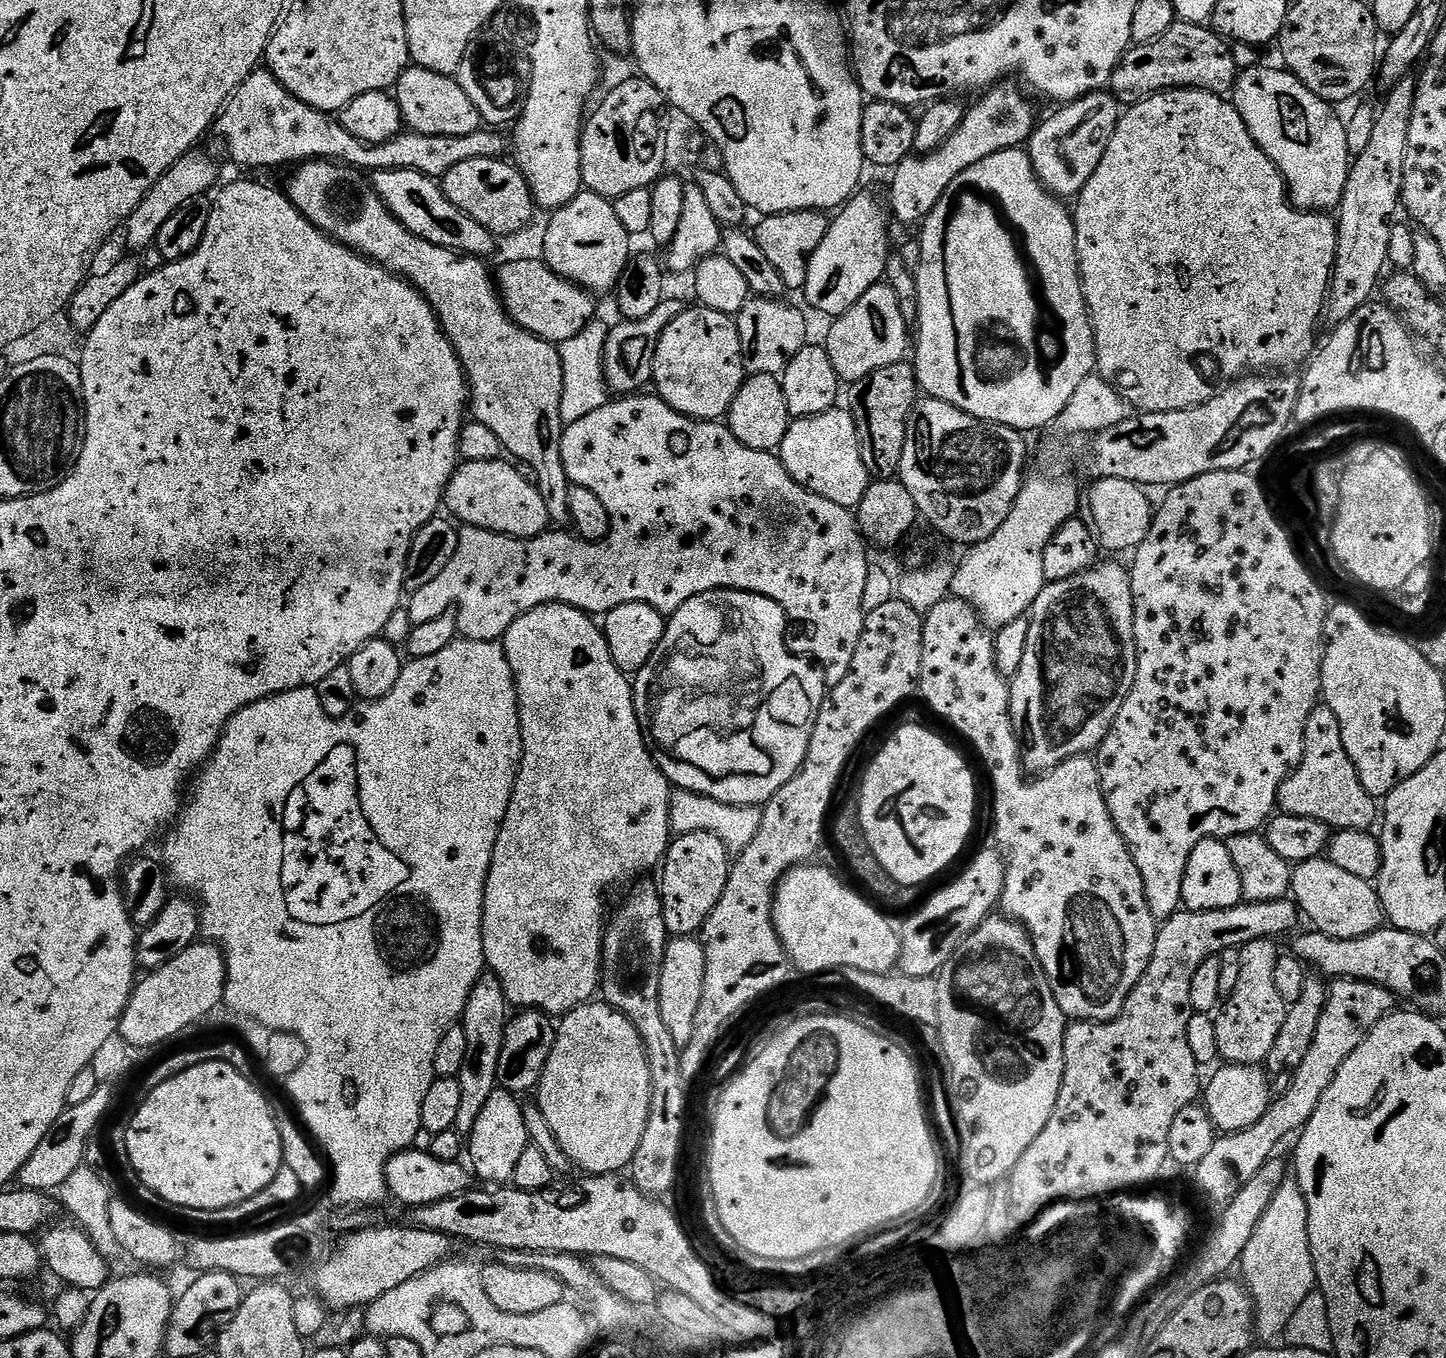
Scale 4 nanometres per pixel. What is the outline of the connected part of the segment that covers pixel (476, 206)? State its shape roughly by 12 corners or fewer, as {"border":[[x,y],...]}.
{"border":[[470,158],[446,198],[497,238],[532,220],[528,180],[504,158]]}

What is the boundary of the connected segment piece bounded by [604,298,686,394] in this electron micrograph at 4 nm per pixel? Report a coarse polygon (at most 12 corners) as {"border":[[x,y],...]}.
{"border":[[666,298],[606,338],[604,373],[616,394],[652,384],[660,336],[685,301]]}

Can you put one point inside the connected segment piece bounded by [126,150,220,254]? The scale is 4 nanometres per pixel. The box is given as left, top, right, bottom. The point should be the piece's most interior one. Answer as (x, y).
(195, 174)

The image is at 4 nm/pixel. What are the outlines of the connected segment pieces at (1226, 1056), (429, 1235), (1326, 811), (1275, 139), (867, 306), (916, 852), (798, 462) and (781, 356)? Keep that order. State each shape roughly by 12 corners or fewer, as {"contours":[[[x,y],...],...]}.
{"contours":[[[1275,939],[1246,942],[1214,1016],[1221,1061],[1263,1065],[1289,1005]],[[355,1229],[319,1265],[329,1309],[359,1309],[453,1255],[444,1232]],[[1334,710],[1310,714],[1285,816],[1369,831],[1378,800],[1358,778]],[[1283,67],[1232,86],[1297,208],[1339,209],[1345,121]],[[875,284],[828,328],[841,381],[901,363],[910,325],[898,294]],[[904,724],[860,784],[874,858],[911,890],[960,856],[976,776]],[[847,407],[793,419],[778,455],[801,488],[849,510],[866,494]],[[749,298],[734,317],[748,376],[779,377],[809,343],[783,299]]]}

